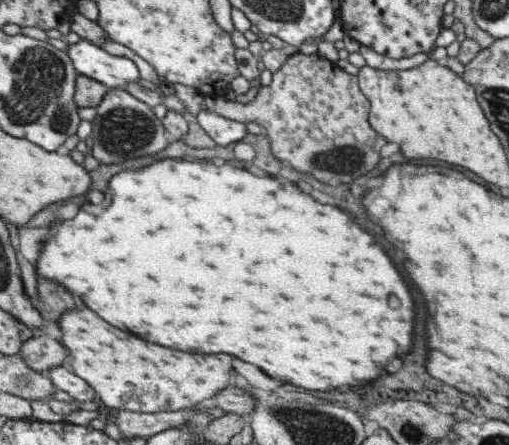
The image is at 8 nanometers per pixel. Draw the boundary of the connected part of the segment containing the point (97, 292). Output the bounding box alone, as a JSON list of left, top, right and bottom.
[36,158,414,390]

